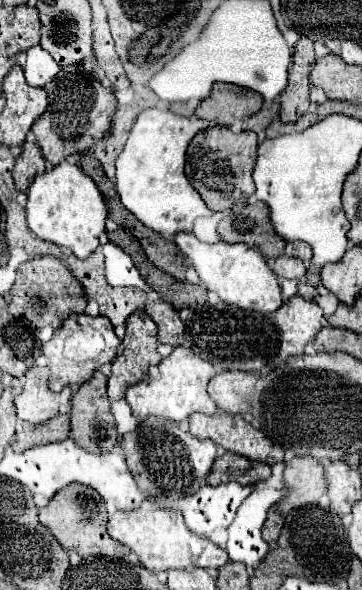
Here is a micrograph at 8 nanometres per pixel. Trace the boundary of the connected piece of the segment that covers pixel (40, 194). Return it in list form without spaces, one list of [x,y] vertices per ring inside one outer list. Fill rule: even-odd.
[[[63,160],[55,168],[39,174],[29,186],[27,196],[27,224],[37,238],[67,248],[79,258],[89,256],[99,246],[99,238],[105,232],[107,206],[97,184],[77,164]]]

